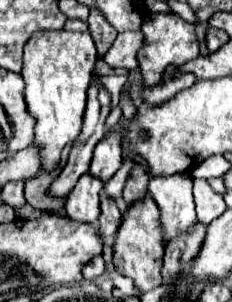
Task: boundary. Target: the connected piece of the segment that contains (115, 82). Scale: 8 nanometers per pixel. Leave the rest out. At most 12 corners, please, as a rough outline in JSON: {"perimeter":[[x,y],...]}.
{"perimeter":[[104,76],[102,82],[118,98],[126,84],[126,76]]}

